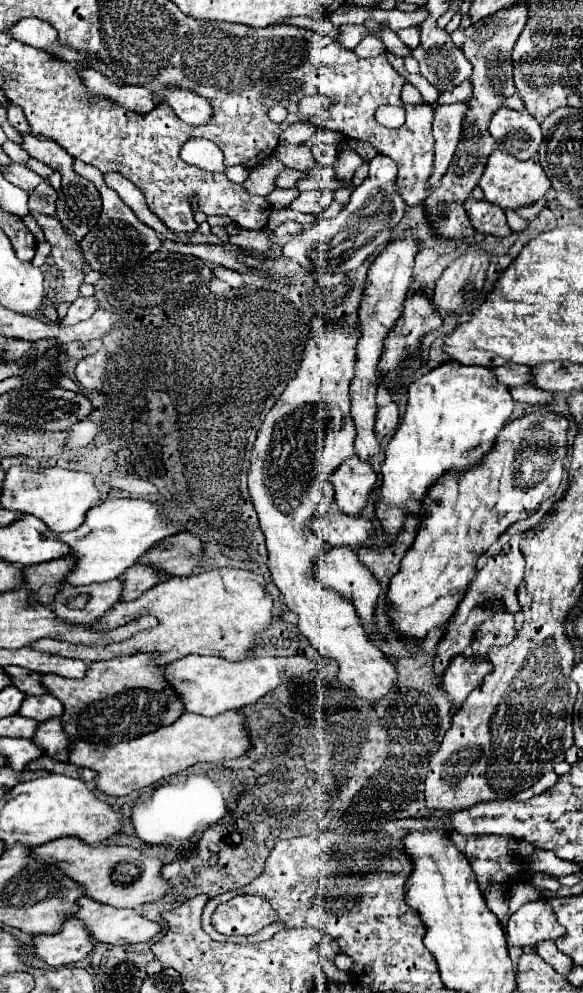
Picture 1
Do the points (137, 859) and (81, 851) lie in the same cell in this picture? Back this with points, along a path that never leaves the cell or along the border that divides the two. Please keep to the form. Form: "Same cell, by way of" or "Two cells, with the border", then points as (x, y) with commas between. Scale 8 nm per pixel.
Same cell, by way of (109, 857)

